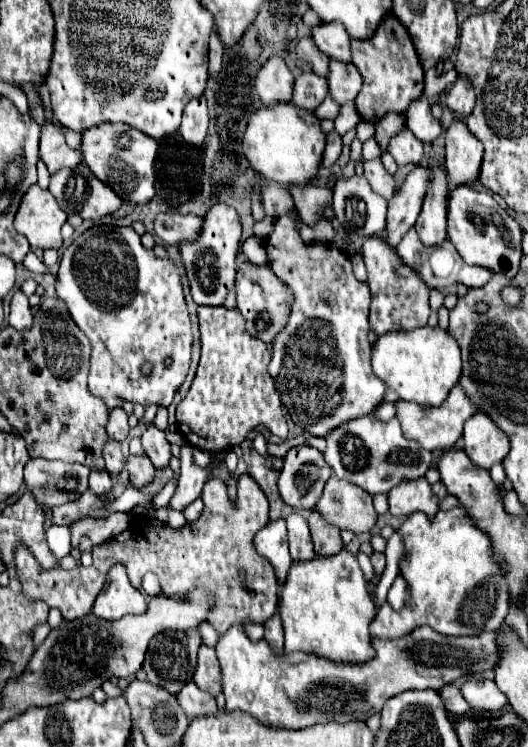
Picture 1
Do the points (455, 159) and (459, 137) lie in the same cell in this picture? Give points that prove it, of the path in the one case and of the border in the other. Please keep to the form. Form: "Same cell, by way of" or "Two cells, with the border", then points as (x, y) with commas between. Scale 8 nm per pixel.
Same cell, by way of (459, 157)

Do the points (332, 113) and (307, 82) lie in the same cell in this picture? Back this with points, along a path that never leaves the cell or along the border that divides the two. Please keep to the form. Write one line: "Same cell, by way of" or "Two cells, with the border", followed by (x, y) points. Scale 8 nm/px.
Two cells, with the border (313, 112), (313, 110), (316, 107), (318, 107), (320, 103), (323, 103), (325, 101), (325, 98), (329, 96)

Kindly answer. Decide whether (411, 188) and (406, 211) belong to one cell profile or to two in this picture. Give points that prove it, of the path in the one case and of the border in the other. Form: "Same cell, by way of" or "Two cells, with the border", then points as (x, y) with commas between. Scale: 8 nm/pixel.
Same cell, by way of (400, 206)

